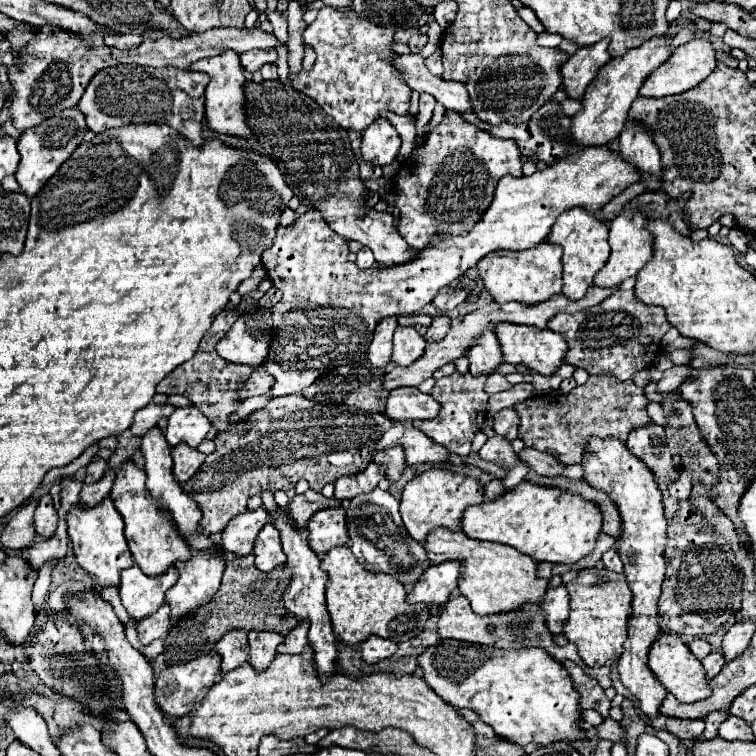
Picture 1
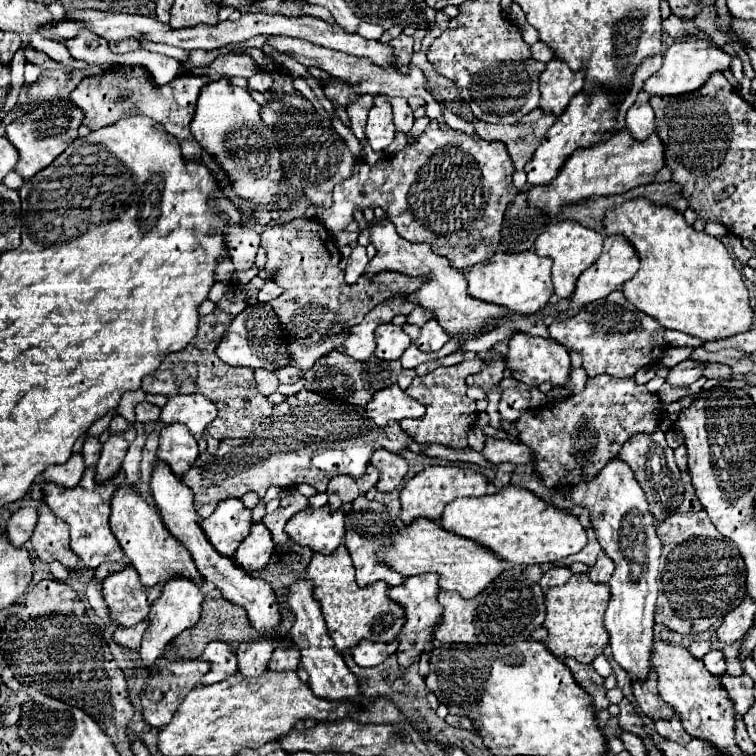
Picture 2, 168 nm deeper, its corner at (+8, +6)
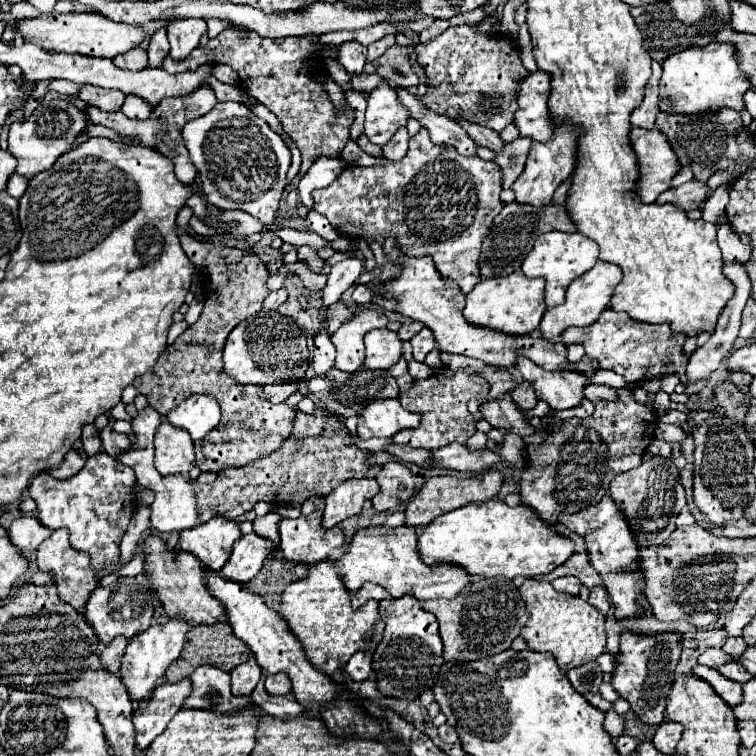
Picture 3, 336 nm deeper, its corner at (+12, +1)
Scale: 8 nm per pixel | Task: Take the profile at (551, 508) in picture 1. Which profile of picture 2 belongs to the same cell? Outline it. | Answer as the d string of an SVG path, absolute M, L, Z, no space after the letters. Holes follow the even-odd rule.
M506 485L492 495L462 497L452 501L444 509L440 525L446 531L468 537L492 549L504 561L520 565L552 563L578 553L586 545L586 531L576 515L556 509L554 505L536 497L532 491L518 485Z

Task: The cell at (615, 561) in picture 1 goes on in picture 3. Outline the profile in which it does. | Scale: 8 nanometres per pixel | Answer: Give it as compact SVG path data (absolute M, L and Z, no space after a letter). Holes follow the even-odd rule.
M592 588L588 602L594 604L604 616L606 616L606 612L610 610L610 600L608 600L608 594L606 594L604 588Z

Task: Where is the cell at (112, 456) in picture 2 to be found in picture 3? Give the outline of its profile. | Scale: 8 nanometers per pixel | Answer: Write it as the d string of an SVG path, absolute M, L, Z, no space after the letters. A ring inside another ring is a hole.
M110 424L100 432L100 438L102 438L104 452L110 454L112 458L118 458L118 454L122 454L122 452L130 446L128 436L126 436L126 434L118 434L118 432L114 432L114 428L112 428Z

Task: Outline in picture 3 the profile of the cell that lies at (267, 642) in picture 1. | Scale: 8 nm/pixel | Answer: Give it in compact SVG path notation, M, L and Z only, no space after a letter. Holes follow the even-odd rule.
M250 656L244 664L236 666L230 674L232 674L232 694L250 696L262 676L262 668L256 664L254 656Z

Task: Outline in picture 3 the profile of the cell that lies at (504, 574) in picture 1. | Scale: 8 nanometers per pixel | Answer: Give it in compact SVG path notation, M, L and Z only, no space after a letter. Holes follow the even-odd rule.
M366 526L360 528L346 554L342 554L336 560L336 566L340 568L338 574L348 588L348 592L360 590L364 582L378 584L390 592L392 598L402 598L404 594L412 594L420 602L434 600L434 598L456 598L460 588L470 584L470 576L466 570L458 566L426 566L420 560L420 554L416 550L418 534L412 526L398 526L398 528L386 528L386 526Z

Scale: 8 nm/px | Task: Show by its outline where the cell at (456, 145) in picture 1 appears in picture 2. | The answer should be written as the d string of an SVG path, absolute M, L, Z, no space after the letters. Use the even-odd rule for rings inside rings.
M430 121L414 143L382 159L376 167L356 161L352 177L334 187L334 203L320 221L336 233L352 223L354 209L382 207L400 237L428 243L436 255L444 255L456 269L468 271L498 249L504 209L518 193L512 185L512 173L512 159L500 141L470 137L448 125L440 129L438 121Z

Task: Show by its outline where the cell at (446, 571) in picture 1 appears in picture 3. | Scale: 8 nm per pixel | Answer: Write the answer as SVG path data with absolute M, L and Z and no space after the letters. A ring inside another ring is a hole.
M412 596L398 600L382 600L380 618L386 624L382 642L372 656L372 670L376 672L376 684L382 696L398 700L414 700L424 690L434 686L434 678L444 664L442 640L438 634L438 622L432 614L420 608L420 602Z

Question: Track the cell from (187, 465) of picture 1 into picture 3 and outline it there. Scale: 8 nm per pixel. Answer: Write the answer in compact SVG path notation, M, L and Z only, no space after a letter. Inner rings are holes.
M162 422L154 438L156 470L162 476L188 474L194 468L194 440L182 428Z

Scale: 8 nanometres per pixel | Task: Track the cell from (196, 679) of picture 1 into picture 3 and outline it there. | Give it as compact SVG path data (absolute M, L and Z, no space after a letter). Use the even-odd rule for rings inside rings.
M184 678L178 684L162 684L152 692L152 698L138 706L134 712L136 746L144 750L162 730L166 730L170 718L182 708L184 700L192 692L192 684Z

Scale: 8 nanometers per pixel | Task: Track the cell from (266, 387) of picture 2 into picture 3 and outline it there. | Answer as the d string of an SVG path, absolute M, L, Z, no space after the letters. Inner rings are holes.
M272 384L272 386L264 386L264 396L274 402L280 404L284 402L288 396L292 396L294 392L298 392L298 384Z

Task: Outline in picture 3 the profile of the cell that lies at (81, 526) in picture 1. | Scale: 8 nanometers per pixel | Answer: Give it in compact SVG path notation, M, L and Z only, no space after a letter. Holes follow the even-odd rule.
M98 452L88 458L86 466L68 480L56 480L48 472L38 474L28 494L36 502L38 520L46 528L68 528L74 550L86 552L92 558L92 566L98 574L106 576L116 570L120 562L120 542L134 512L134 472L106 452Z

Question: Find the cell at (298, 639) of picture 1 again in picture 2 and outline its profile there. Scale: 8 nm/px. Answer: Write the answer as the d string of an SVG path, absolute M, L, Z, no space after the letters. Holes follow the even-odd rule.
M280 641L272 653L268 669L276 669L276 671L296 669L298 663L300 663L300 649L292 641Z

